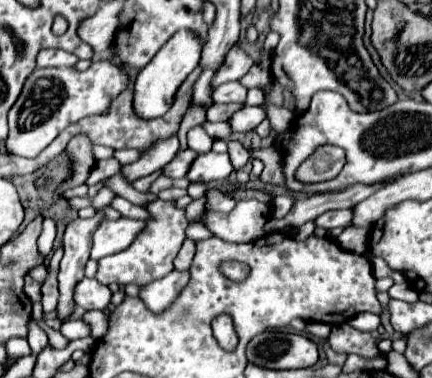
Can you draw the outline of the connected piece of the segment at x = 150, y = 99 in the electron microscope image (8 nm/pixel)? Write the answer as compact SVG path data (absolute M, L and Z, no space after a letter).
M189 30L177 32L153 56L153 60L137 74L135 88L133 88L133 108L135 108L135 114L139 118L143 118L143 120L153 120L153 118L163 116L171 108L175 92L179 90L179 84L183 84L183 80L197 68L199 56L201 56L199 38L195 38L193 32L189 32Z

